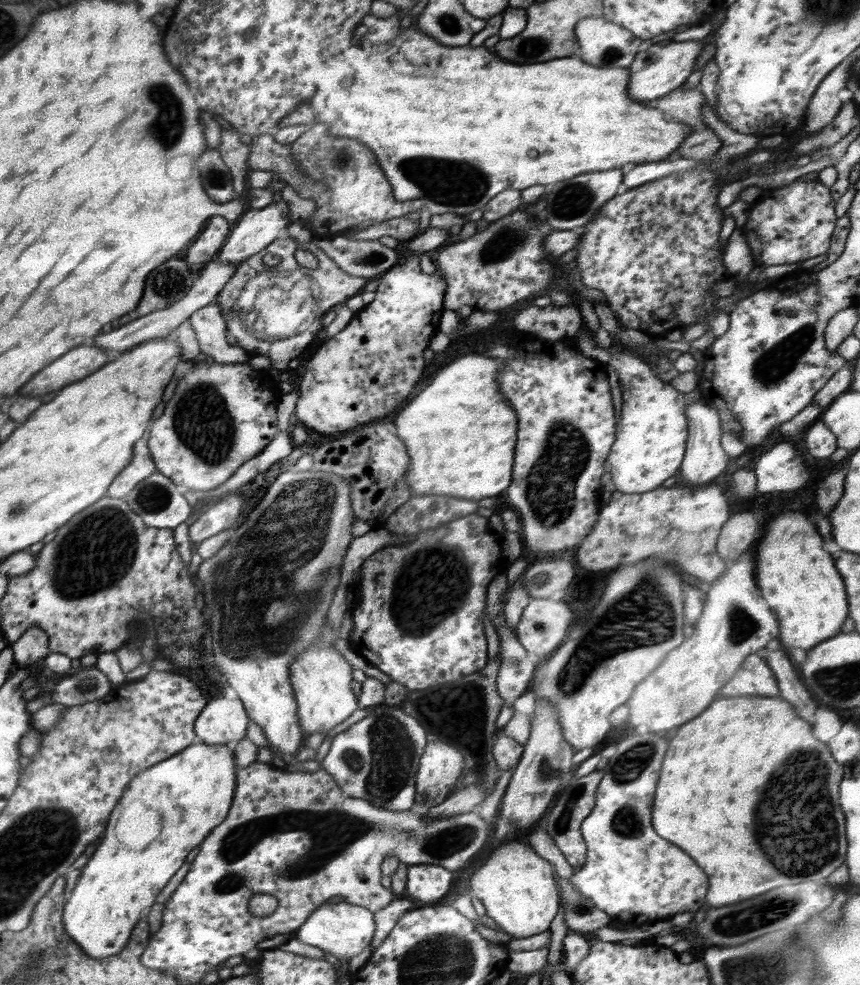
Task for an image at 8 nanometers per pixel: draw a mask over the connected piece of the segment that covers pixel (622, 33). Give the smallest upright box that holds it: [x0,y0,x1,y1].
[574,17,645,68]

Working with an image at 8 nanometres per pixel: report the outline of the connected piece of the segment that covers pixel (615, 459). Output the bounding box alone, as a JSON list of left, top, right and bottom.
[607,351,701,494]

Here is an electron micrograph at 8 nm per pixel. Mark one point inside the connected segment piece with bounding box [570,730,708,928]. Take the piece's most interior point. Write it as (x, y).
(630, 873)

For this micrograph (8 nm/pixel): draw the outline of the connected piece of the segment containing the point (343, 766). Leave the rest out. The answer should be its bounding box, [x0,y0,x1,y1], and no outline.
[320,702,426,812]

